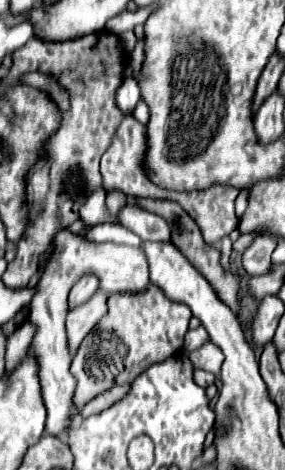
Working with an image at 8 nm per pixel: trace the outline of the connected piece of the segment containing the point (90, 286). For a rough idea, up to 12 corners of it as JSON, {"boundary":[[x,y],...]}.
{"boundary":[[92,273],[80,277],[70,289],[70,309],[88,301],[98,289]]}

